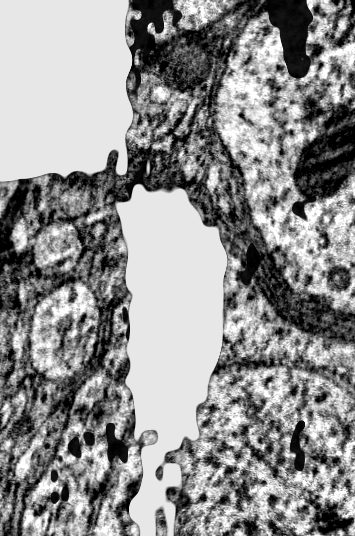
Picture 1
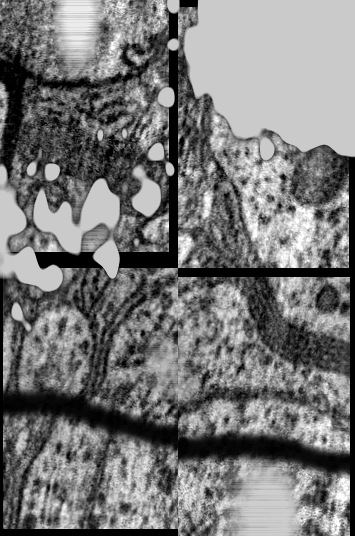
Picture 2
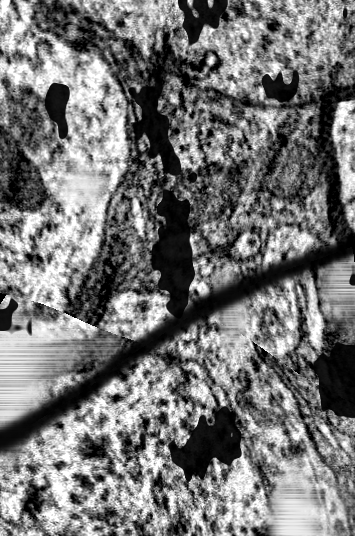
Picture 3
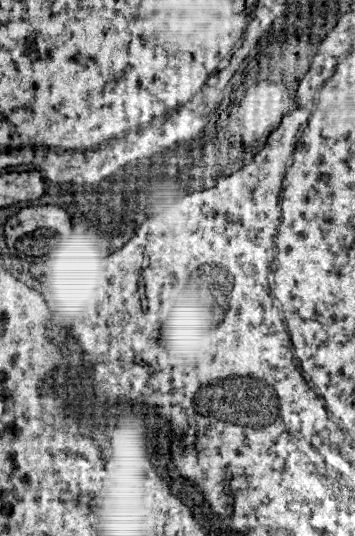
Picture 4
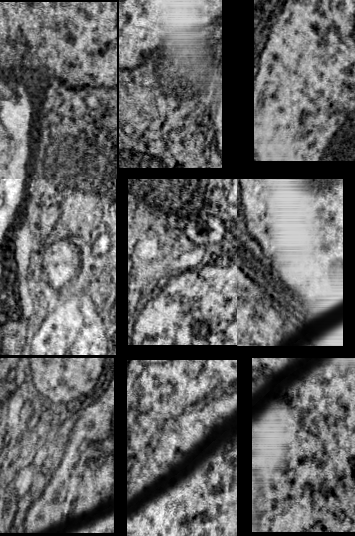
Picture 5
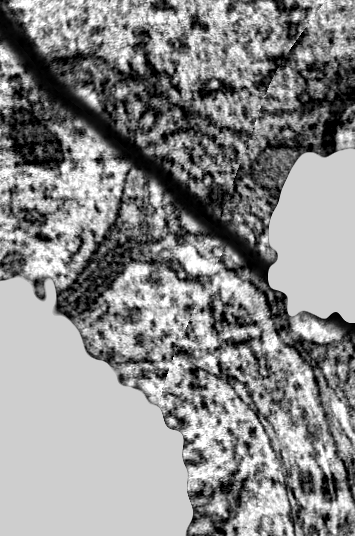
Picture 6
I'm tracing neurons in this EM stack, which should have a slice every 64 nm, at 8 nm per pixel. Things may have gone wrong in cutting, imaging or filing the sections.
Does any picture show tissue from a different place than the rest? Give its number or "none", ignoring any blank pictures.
4

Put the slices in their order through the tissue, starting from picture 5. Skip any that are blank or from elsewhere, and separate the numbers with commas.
5, 1, 2, 3, 6

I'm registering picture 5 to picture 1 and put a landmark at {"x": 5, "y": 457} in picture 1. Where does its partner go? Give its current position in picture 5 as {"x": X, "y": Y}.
{"x": 7, "y": 476}

